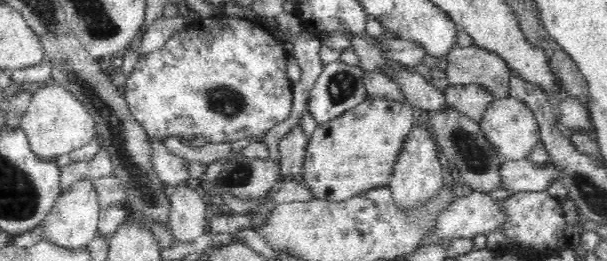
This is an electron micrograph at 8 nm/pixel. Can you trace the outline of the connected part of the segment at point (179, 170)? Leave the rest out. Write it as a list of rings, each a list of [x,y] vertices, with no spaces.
[[[159,139],[152,140],[151,154],[151,167],[163,184],[177,186],[183,180],[190,178],[186,158],[171,153],[171,150],[167,149]]]

